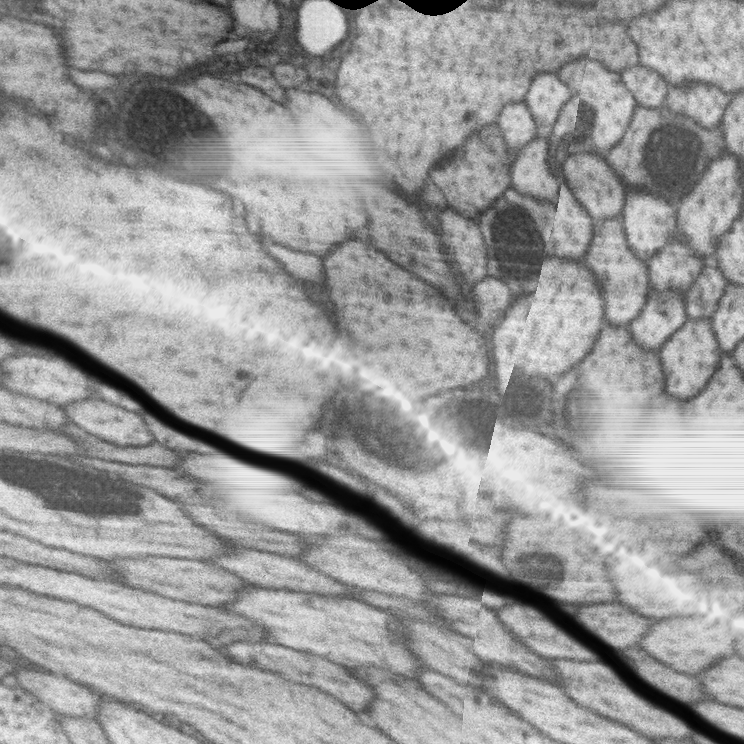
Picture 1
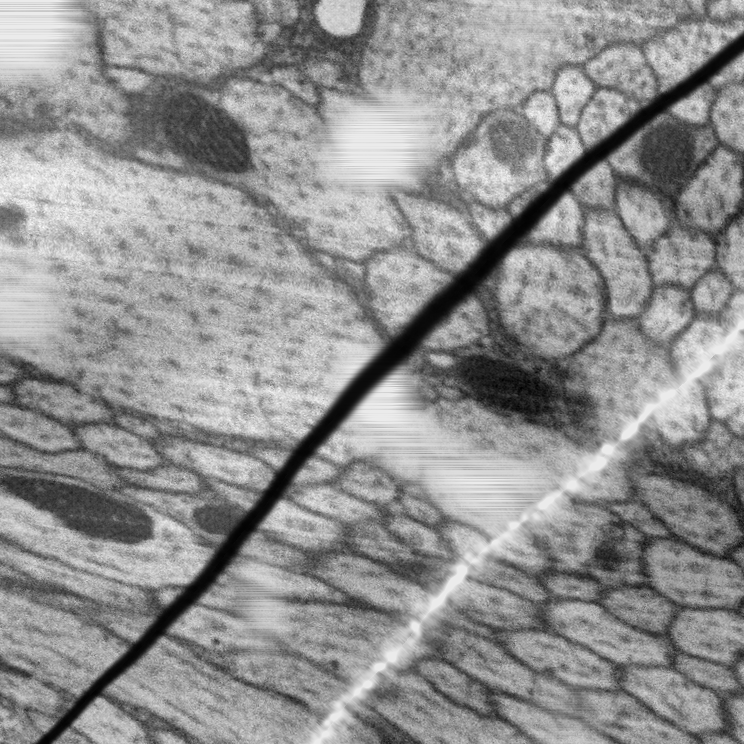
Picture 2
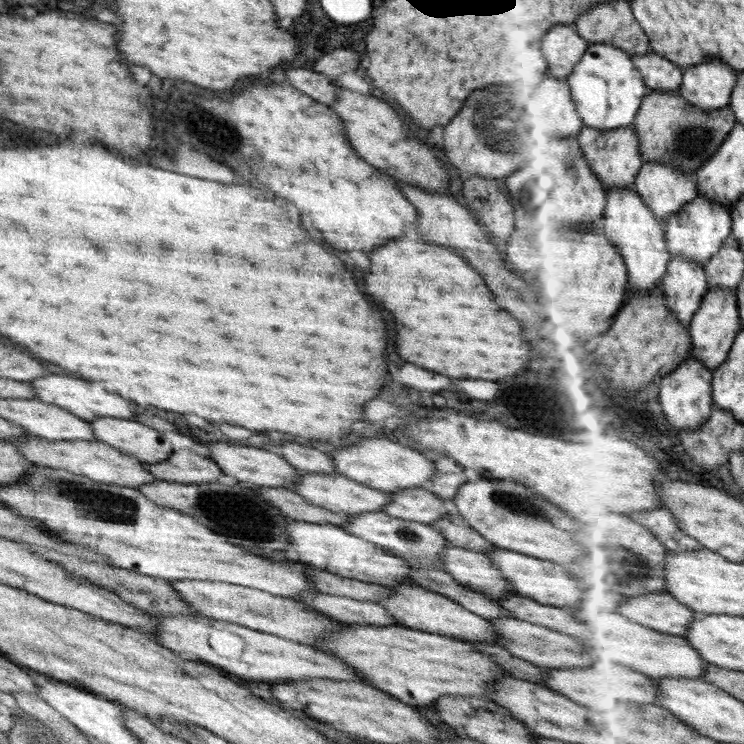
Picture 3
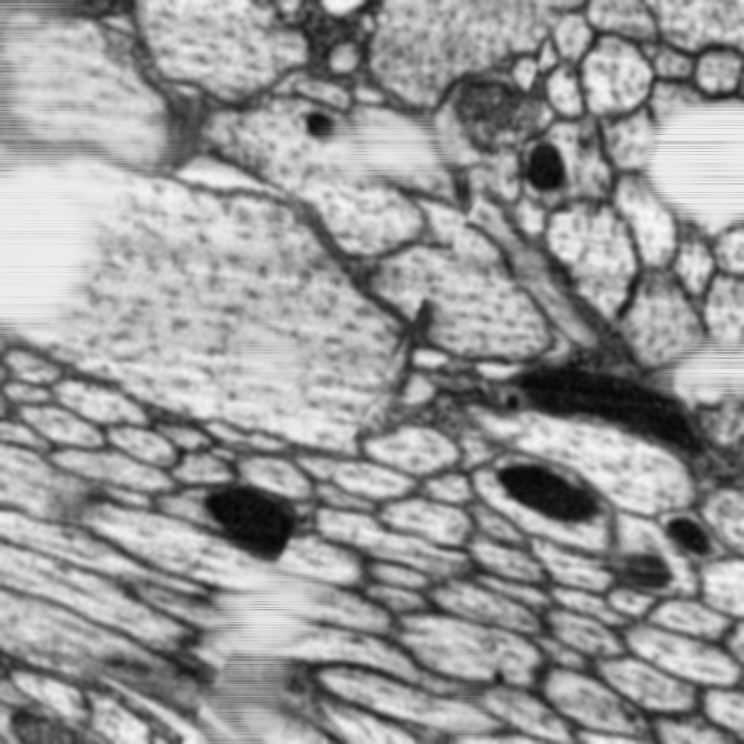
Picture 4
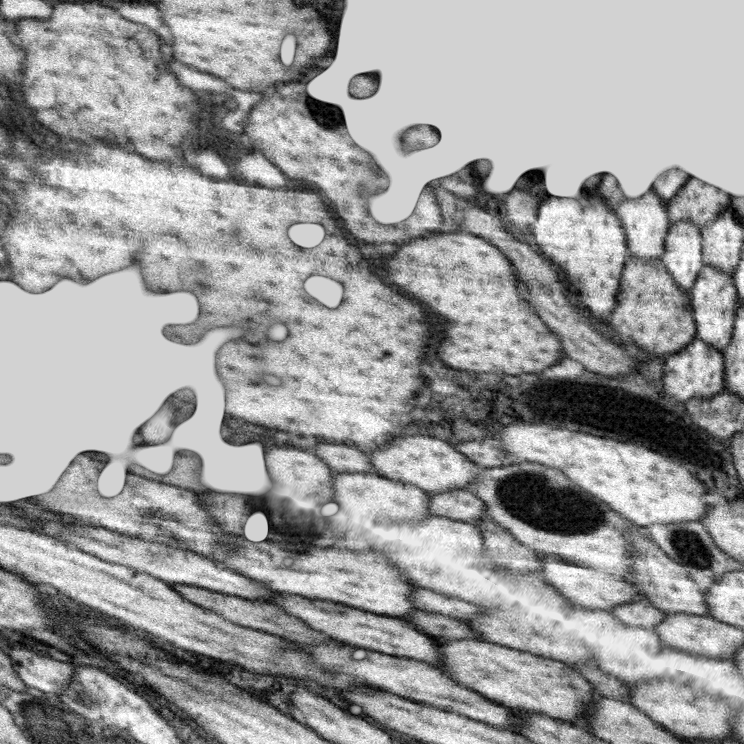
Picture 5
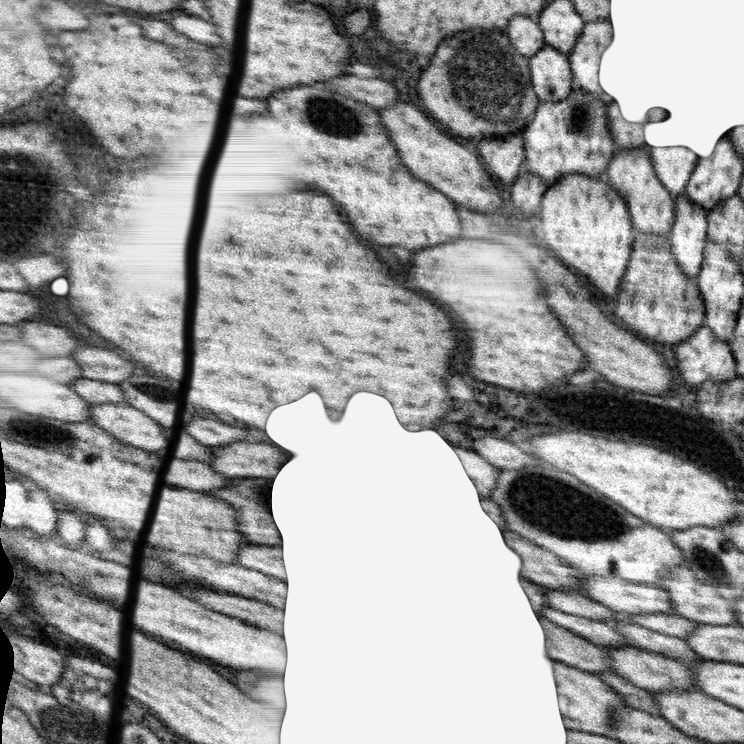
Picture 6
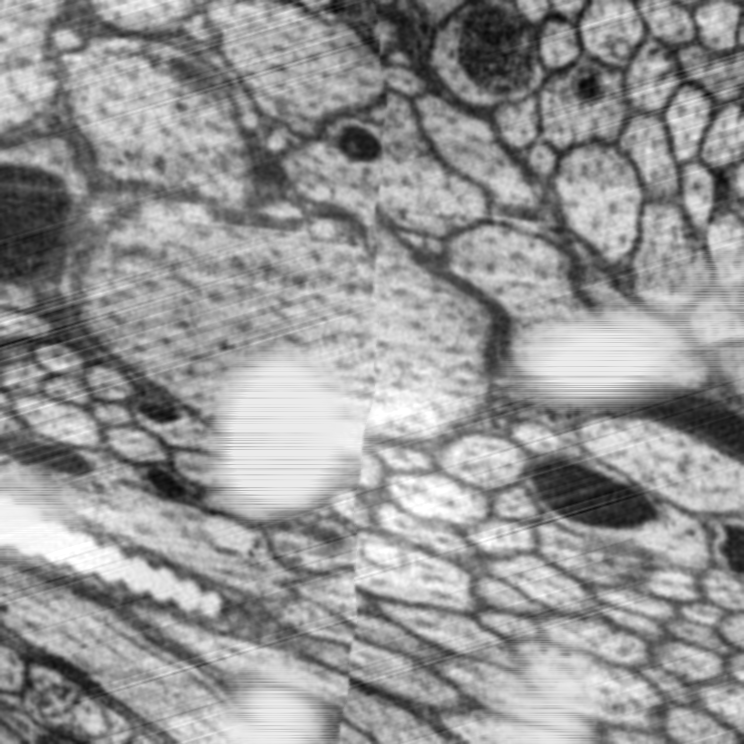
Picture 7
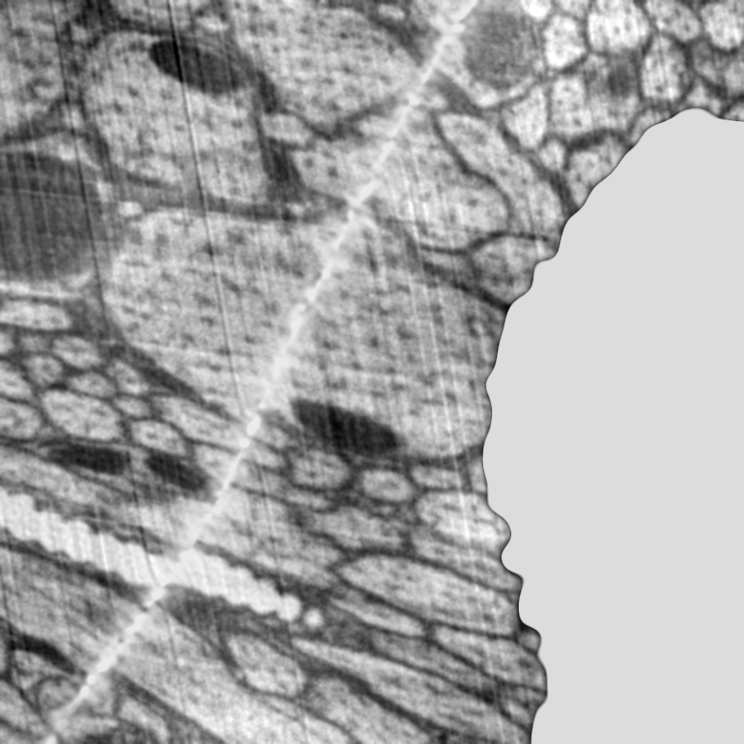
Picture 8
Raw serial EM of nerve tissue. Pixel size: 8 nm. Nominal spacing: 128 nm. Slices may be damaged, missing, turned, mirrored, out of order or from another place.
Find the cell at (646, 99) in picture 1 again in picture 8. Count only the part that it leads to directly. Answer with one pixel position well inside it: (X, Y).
(673, 16)

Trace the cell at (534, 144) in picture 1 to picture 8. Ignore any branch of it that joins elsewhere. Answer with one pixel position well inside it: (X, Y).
(565, 45)

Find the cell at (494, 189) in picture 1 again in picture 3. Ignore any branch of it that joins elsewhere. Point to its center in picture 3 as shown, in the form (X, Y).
(500, 132)

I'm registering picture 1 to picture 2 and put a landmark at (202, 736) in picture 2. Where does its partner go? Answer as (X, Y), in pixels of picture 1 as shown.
(235, 741)

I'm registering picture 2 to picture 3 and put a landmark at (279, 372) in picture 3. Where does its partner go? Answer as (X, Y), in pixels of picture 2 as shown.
(287, 384)

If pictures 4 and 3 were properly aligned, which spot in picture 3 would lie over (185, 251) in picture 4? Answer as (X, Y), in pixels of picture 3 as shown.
(192, 250)

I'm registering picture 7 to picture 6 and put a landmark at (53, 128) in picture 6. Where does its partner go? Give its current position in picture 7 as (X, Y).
(36, 144)

